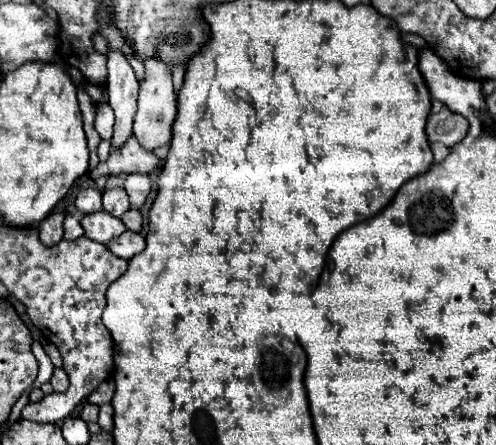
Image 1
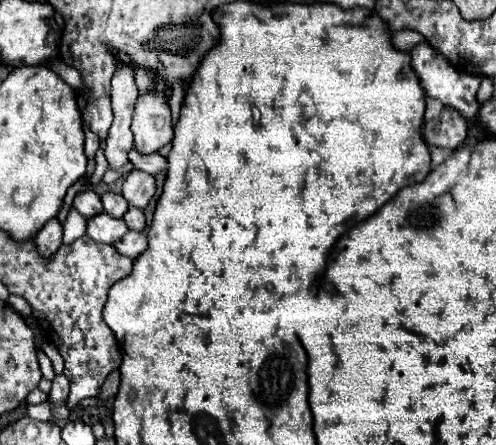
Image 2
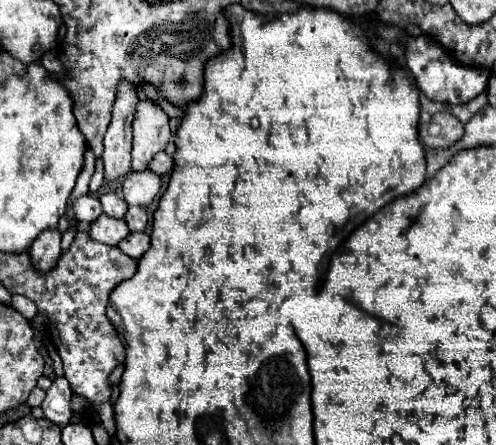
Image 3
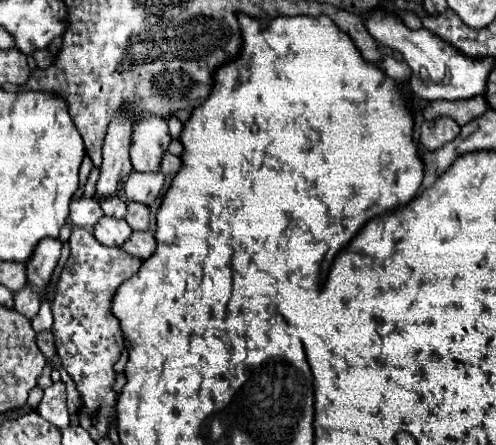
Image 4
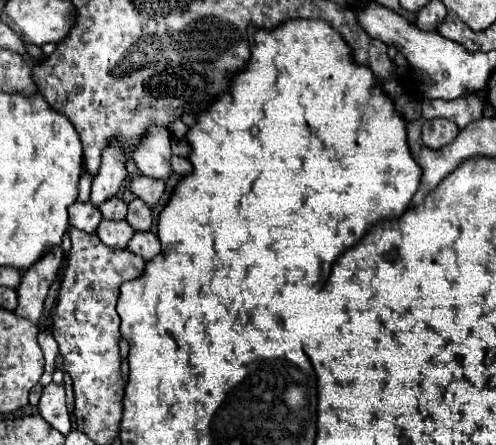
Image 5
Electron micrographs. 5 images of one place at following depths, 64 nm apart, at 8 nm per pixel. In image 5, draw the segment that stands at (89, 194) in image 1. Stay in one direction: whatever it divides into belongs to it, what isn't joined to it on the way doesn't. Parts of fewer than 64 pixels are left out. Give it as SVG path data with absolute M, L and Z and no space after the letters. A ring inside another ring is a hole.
M76 202L68 208L70 214L70 226L88 232L88 234L96 234L96 228L102 220L100 210L96 210L90 202Z

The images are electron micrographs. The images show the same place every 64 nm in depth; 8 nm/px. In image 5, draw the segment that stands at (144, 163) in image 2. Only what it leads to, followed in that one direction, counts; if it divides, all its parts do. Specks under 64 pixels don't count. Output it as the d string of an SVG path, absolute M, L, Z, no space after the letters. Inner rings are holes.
M174 156L174 158L172 158L172 168L174 168L174 172L180 174L180 176L188 176L188 174L192 172L190 160L188 160L188 158L180 158L180 156Z

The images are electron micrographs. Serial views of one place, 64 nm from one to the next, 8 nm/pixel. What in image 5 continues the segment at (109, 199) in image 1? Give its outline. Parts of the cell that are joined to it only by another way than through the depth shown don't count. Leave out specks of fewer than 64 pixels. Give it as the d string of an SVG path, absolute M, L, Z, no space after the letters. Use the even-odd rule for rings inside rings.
M112 198L112 200L106 200L106 204L100 206L100 212L102 212L102 218L106 220L124 220L126 218L126 202L122 198Z

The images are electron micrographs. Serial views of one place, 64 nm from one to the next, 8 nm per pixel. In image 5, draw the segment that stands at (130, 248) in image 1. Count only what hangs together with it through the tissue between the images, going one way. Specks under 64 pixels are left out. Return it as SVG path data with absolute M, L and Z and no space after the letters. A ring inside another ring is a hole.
M134 232L132 240L128 242L128 250L142 256L148 262L160 254L160 240L152 232Z

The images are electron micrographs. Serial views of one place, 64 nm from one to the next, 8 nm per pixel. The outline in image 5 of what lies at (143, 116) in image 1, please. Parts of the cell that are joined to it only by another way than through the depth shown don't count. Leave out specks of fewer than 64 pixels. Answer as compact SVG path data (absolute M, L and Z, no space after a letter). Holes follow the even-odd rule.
M148 128L148 136L132 154L136 168L154 180L168 180L174 172L170 166L170 132L166 128Z

